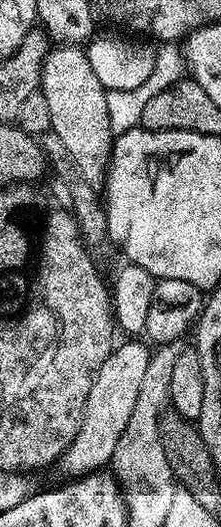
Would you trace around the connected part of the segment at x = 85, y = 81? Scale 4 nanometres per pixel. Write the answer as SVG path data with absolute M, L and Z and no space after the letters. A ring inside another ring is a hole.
M78 45L55 46L44 61L40 90L47 98L51 118L50 131L60 137L84 181L95 189L101 188L106 182L110 151L114 147L116 136L108 121L107 88L100 85L99 78L92 71L92 65L88 65L85 50Z

